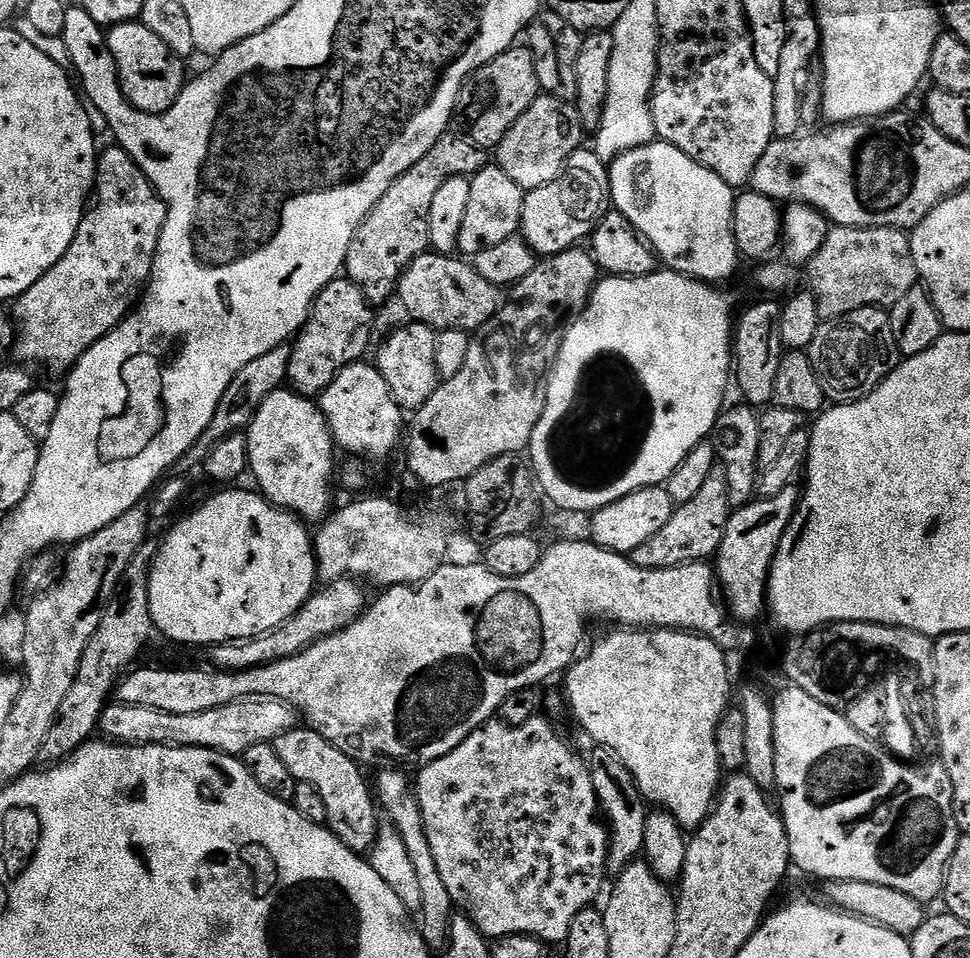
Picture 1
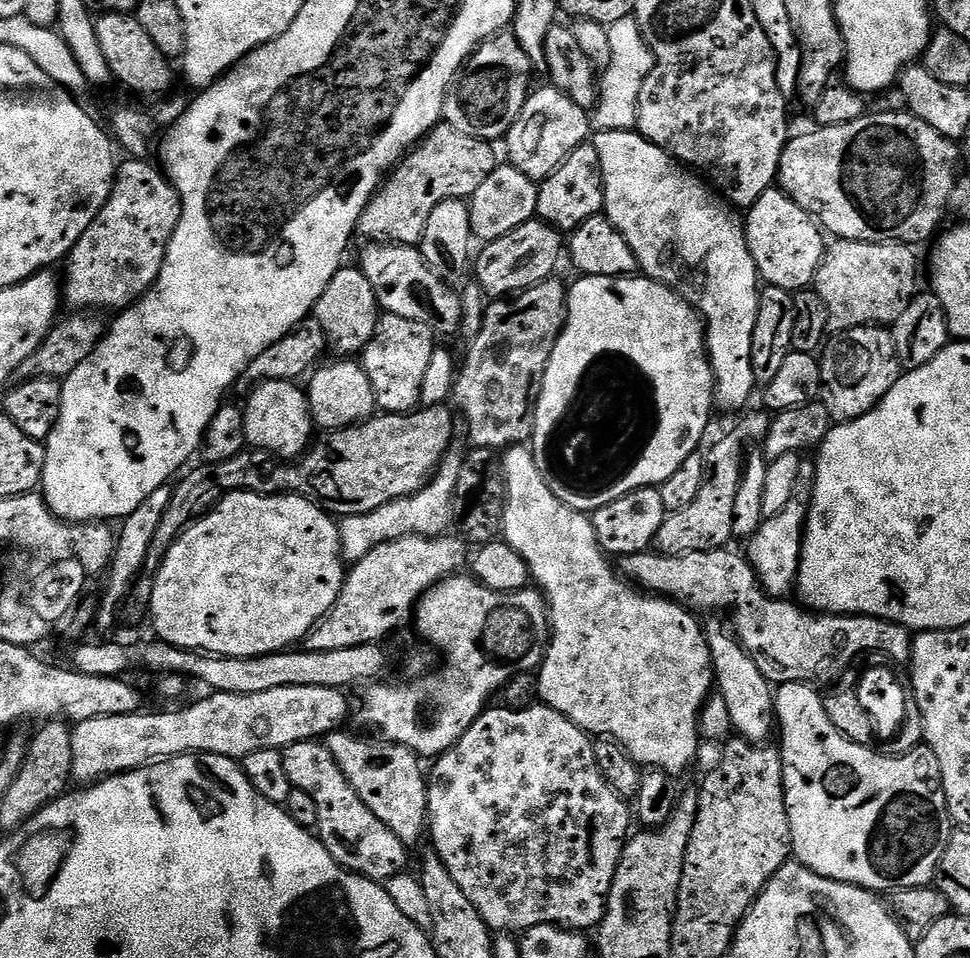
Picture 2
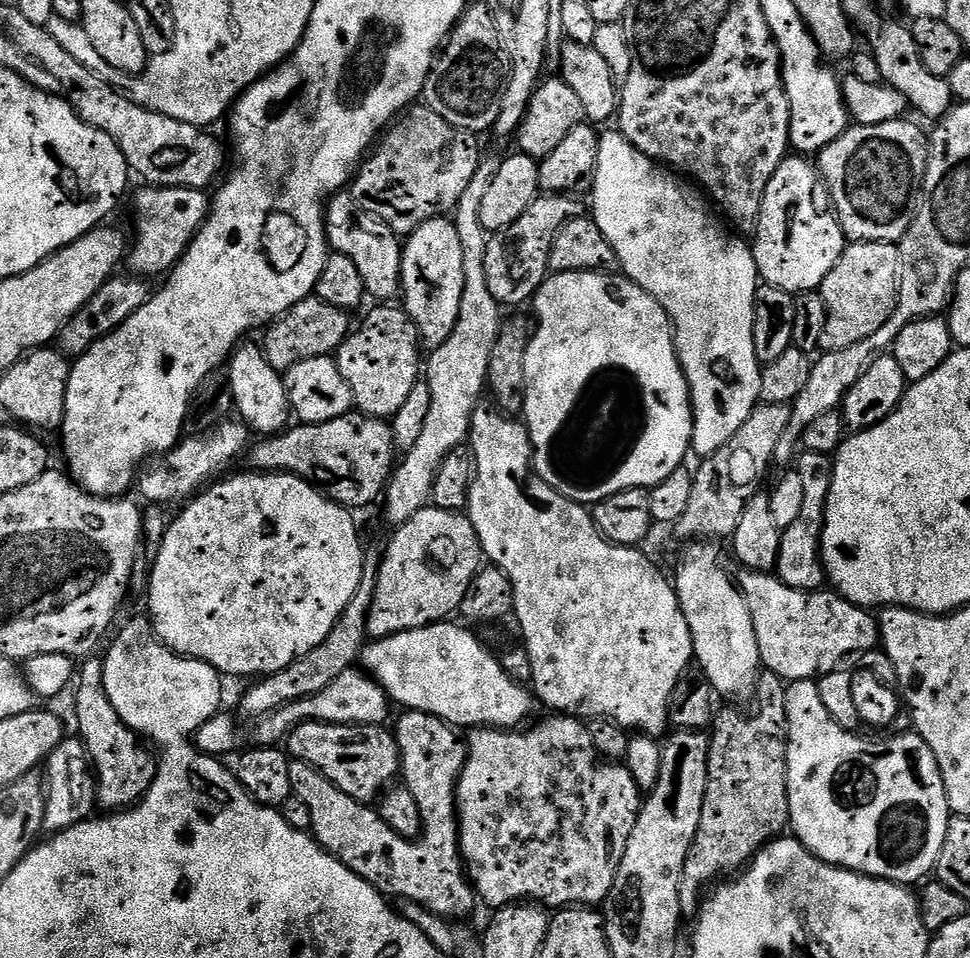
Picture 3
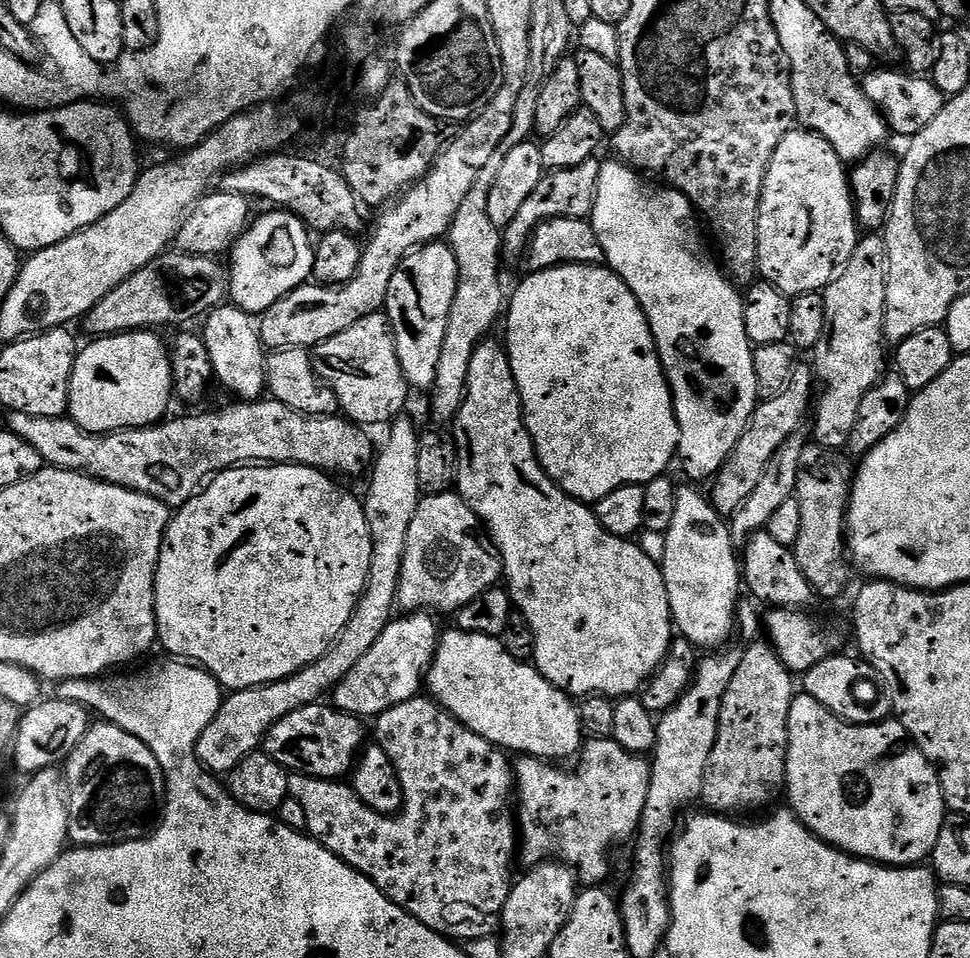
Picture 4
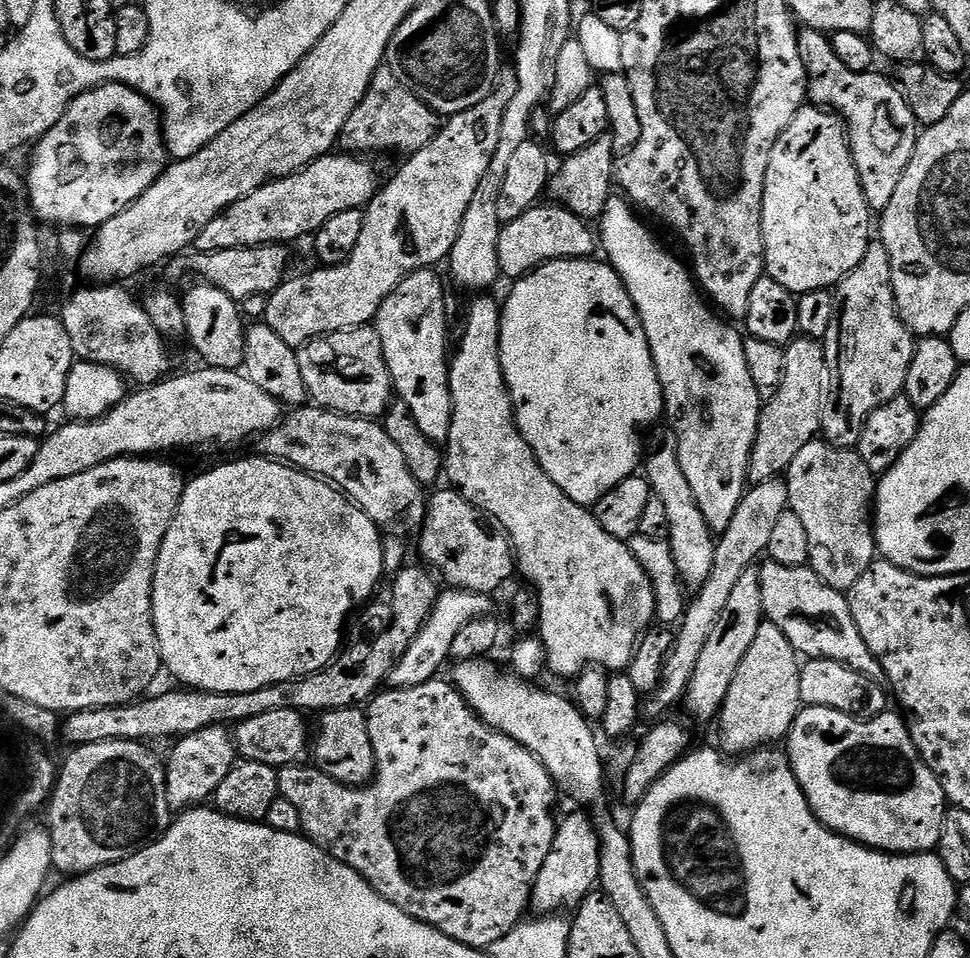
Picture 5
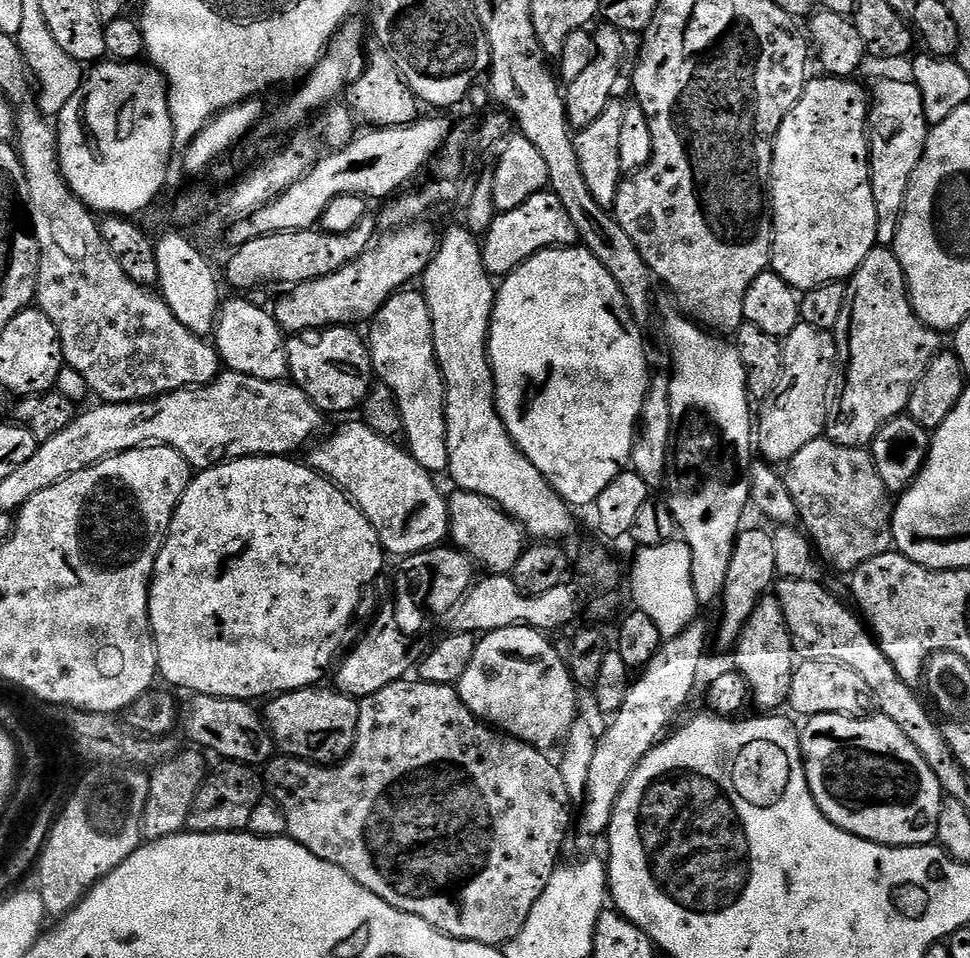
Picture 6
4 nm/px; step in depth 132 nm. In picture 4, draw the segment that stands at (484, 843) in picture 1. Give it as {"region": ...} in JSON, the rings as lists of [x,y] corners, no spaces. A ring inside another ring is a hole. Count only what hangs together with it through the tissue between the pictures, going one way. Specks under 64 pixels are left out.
{"region":[[[611,738],[589,739],[578,756],[581,760],[577,772],[567,772],[564,769],[567,767],[537,760],[535,756],[524,756],[515,761],[514,815],[518,821],[518,856],[528,866],[545,862],[566,864],[576,873],[581,885],[600,886],[612,872],[612,847],[623,840],[631,841],[640,831],[646,794],[650,794],[652,766],[644,756],[622,750],[622,746]]]}

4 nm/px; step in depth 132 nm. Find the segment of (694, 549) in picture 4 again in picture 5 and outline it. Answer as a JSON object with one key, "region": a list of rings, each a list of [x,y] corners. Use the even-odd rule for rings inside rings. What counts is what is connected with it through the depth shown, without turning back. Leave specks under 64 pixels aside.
{"region":[[[668,442],[662,445],[649,460],[647,457],[646,468],[647,464],[646,475],[648,484],[652,488],[652,495],[658,497],[666,506],[666,514],[670,521],[670,534],[667,541],[674,554],[674,566],[678,566],[680,582],[689,589],[699,590],[710,578],[710,568],[714,566],[717,537],[698,510],[694,490],[690,490],[690,482],[686,482],[686,474],[682,474],[675,443]]]}

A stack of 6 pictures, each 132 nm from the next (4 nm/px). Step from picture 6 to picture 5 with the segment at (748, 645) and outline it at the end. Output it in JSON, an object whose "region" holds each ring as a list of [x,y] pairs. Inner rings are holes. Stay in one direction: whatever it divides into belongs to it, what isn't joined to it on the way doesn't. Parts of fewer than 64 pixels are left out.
{"region":[[[767,622],[758,626],[758,635],[746,650],[746,658],[742,658],[742,666],[738,666],[734,682],[730,682],[730,694],[726,694],[726,702],[720,707],[719,747],[725,753],[748,754],[761,746],[779,745],[776,743],[787,737],[802,707],[802,690],[798,686],[801,667],[801,657],[778,626]]]}

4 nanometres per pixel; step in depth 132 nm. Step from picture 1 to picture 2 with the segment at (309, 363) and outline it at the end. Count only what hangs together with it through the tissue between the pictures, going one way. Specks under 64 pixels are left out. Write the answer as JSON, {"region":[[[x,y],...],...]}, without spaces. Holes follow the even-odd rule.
{"region":[[[342,266],[330,278],[330,286],[322,290],[314,309],[314,319],[324,335],[324,343],[337,352],[337,357],[352,358],[363,353],[365,346],[374,338],[374,330],[382,315],[378,298],[374,298],[374,286],[358,266]]]}

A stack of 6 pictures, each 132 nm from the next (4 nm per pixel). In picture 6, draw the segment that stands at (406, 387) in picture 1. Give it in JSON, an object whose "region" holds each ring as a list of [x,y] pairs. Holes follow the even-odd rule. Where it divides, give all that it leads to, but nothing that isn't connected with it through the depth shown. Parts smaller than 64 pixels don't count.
{"region":[[[333,326],[323,330],[298,332],[287,337],[288,376],[291,383],[304,390],[306,395],[315,400],[321,413],[348,412],[351,408],[359,409],[363,405],[366,394],[374,383],[372,370],[372,353],[363,335],[359,336],[352,326]]]}

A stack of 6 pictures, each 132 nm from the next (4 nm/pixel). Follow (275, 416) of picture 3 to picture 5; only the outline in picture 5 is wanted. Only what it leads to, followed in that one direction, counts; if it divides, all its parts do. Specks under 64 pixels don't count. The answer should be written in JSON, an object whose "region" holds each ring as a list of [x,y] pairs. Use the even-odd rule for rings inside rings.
{"region":[[[196,282],[196,285],[194,285],[188,293],[183,293],[182,299],[184,302],[184,313],[186,314],[186,330],[188,331],[188,335],[186,337],[187,343],[192,343],[193,350],[196,351],[202,359],[204,359],[201,361],[203,361],[207,367],[221,368],[222,370],[230,370],[231,372],[237,371],[237,369],[239,369],[244,363],[244,334],[246,331],[246,320],[242,315],[241,305],[237,303],[237,301],[231,300],[231,298],[229,298],[226,294],[222,294],[222,290],[218,290],[214,286],[210,286],[209,284],[205,284],[203,282]]]}

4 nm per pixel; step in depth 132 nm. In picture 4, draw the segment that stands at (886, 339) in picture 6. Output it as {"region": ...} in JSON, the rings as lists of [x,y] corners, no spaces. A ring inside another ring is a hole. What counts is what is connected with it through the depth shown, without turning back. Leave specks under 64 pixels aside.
{"region":[[[868,234],[861,239],[854,250],[850,262],[840,271],[840,277],[831,280],[822,295],[826,302],[826,330],[814,349],[816,364],[814,372],[825,384],[824,393],[819,393],[818,403],[814,408],[816,421],[812,424],[811,435],[815,443],[822,448],[844,450],[848,447],[848,439],[858,422],[858,410],[862,406],[862,398],[866,398],[869,390],[885,375],[884,369],[884,312],[886,306],[886,286],[888,285],[888,251],[883,235]]]}

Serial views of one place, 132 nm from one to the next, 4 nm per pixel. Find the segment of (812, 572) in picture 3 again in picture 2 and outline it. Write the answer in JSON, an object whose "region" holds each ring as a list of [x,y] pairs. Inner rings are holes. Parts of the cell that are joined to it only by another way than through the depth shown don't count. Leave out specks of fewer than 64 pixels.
{"region":[[[801,459],[798,482],[794,486],[794,494],[790,502],[786,502],[786,510],[767,517],[760,528],[747,541],[746,555],[760,580],[760,585],[770,596],[784,598],[788,591],[796,588],[796,576],[800,573],[800,547],[804,545],[804,525],[808,523],[808,507],[812,505],[812,487],[816,485],[816,466],[811,459]]]}

